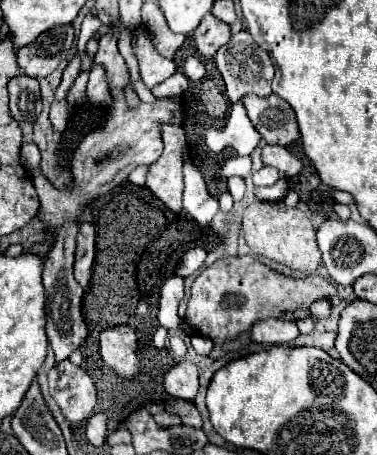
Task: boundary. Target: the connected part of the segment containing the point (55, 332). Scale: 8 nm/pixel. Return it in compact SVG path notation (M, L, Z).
M110 21L110 31L102 35L102 45L98 53L94 55L94 63L100 63L106 67L106 75L110 81L110 89L114 95L110 115L106 125L100 131L94 131L86 135L72 157L72 175L74 183L62 191L54 189L52 185L46 185L46 177L40 173L40 151L35 143L22 145L22 155L26 157L26 165L32 169L32 183L40 197L40 219L48 225L48 233L56 233L54 249L46 255L46 265L42 273L44 289L46 289L46 335L48 341L56 353L56 361L68 359L88 337L88 323L84 321L82 313L82 295L84 289L74 279L74 249L76 249L76 217L84 209L86 203L90 203L96 195L106 195L114 187L118 187L122 181L126 181L128 173L136 169L142 163L154 163L162 153L162 137L160 137L160 125L162 123L180 123L180 115L184 115L181 105L168 99L160 99L156 105L142 103L138 109L130 109L124 101L122 87L128 83L128 69L126 63L118 51L118 27L114 27L116 21Z

